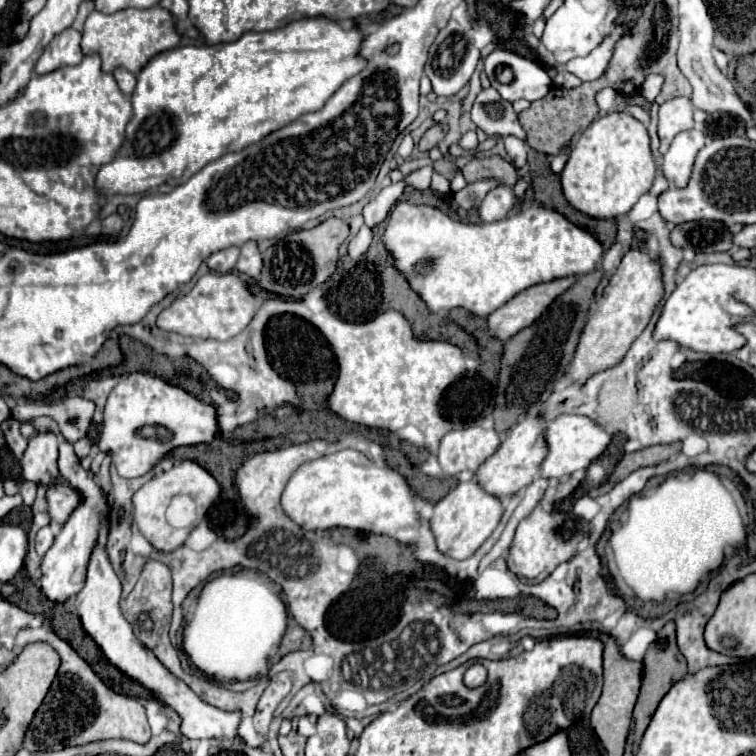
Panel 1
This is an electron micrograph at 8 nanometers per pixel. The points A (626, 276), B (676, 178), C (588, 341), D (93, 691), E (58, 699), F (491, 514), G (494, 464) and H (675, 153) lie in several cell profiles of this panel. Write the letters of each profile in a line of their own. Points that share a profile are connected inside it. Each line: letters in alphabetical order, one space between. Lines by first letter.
A C
B H
D E
F
G

